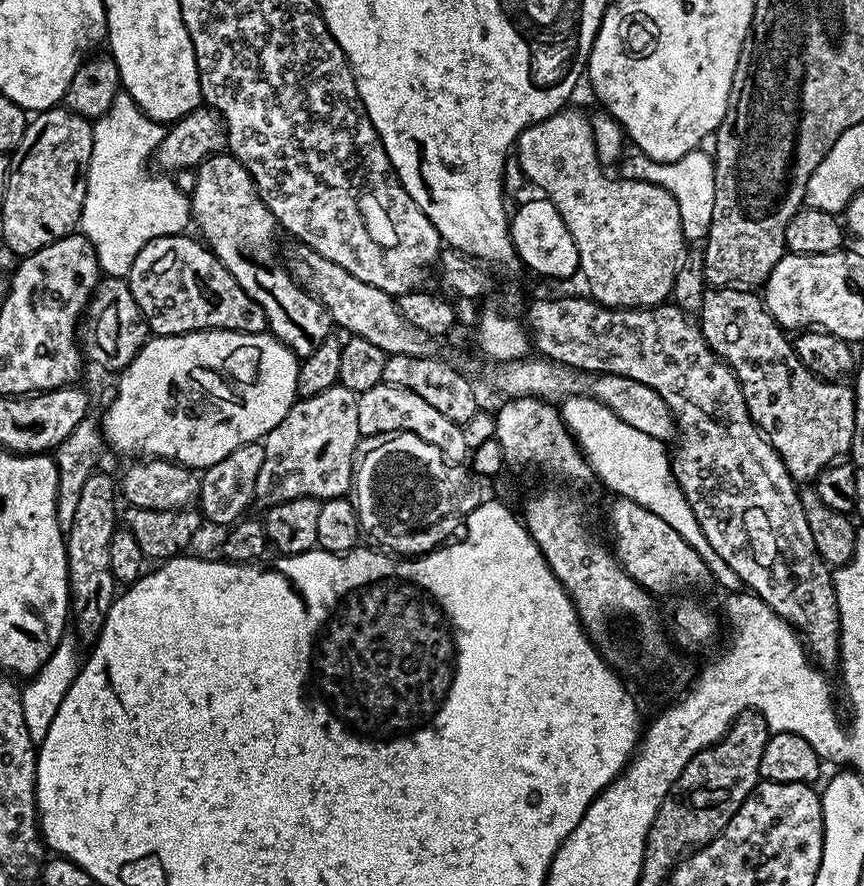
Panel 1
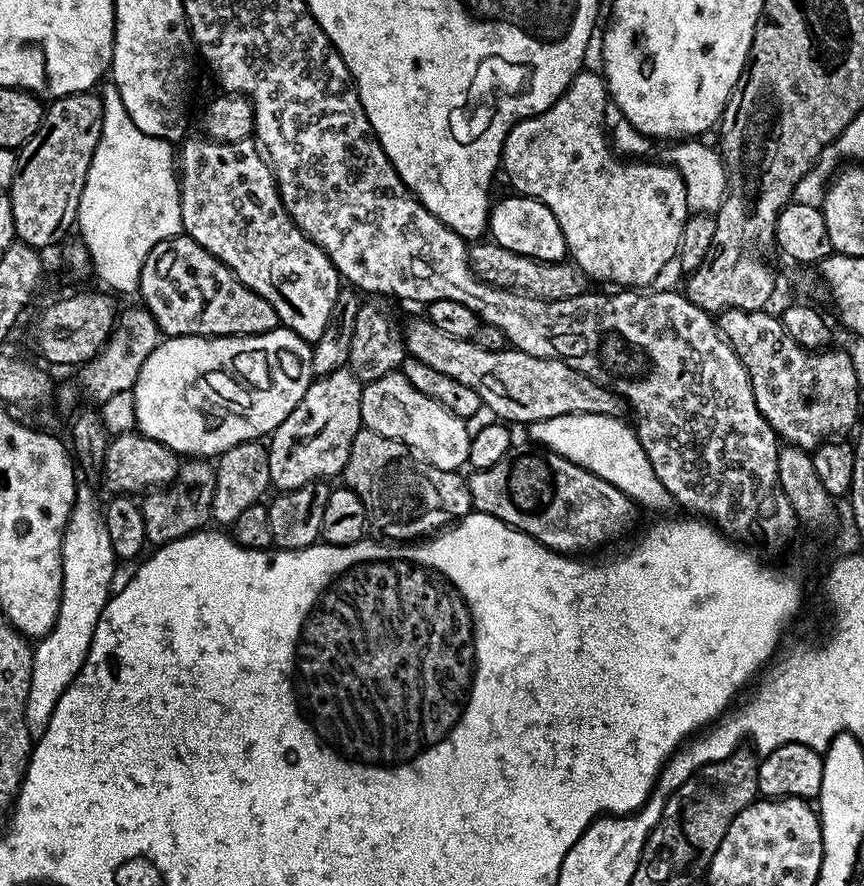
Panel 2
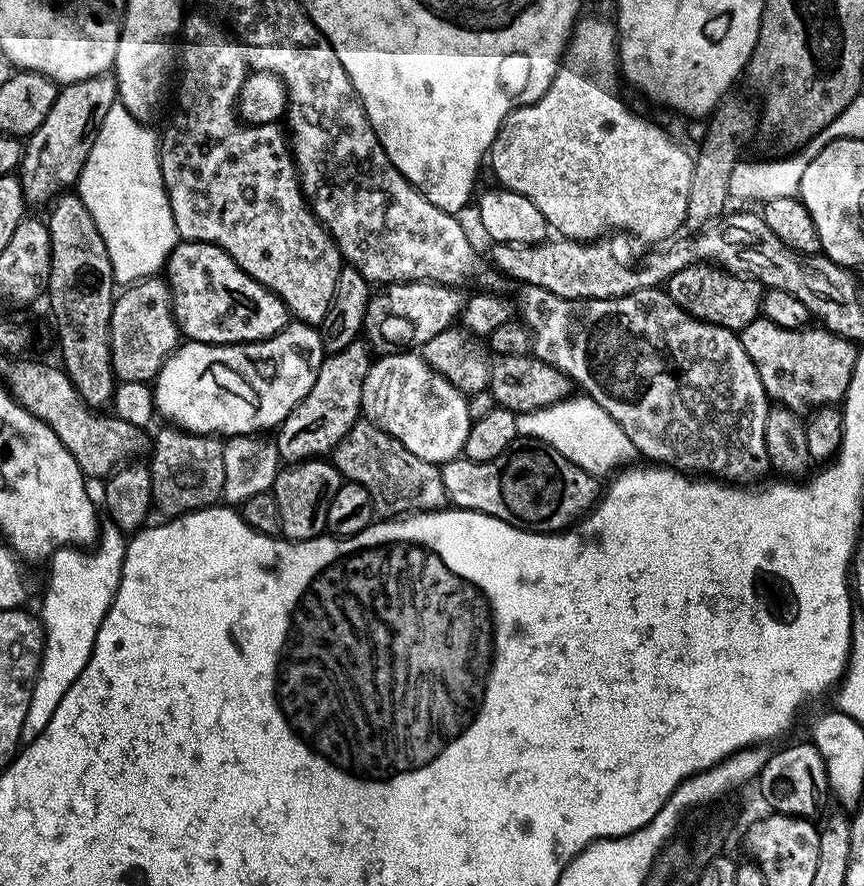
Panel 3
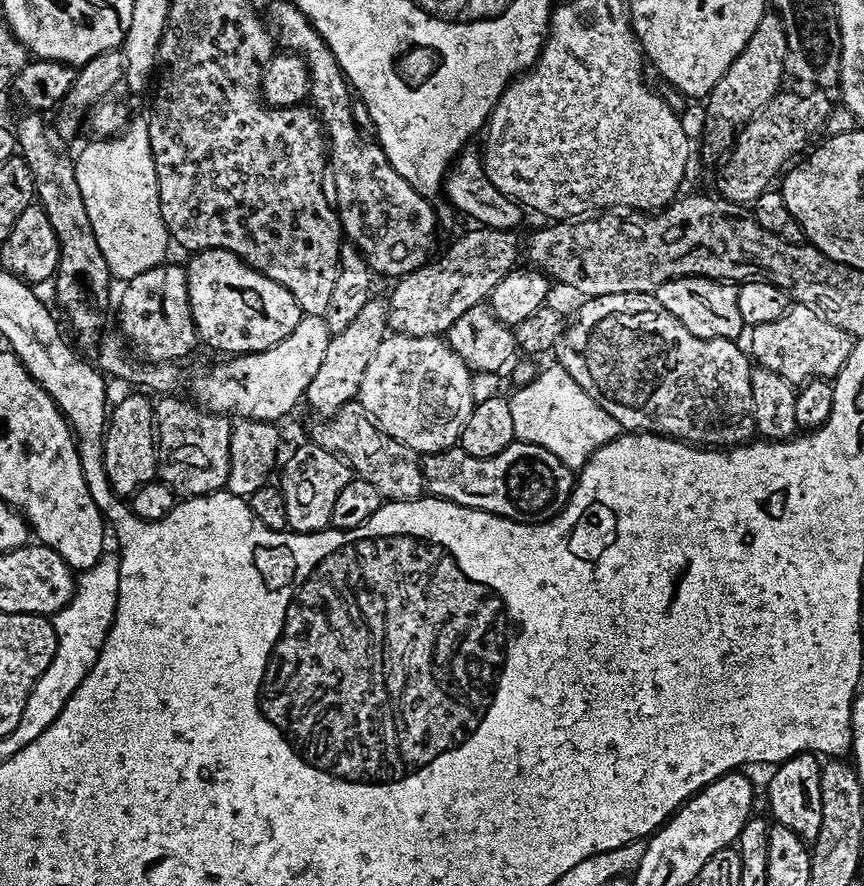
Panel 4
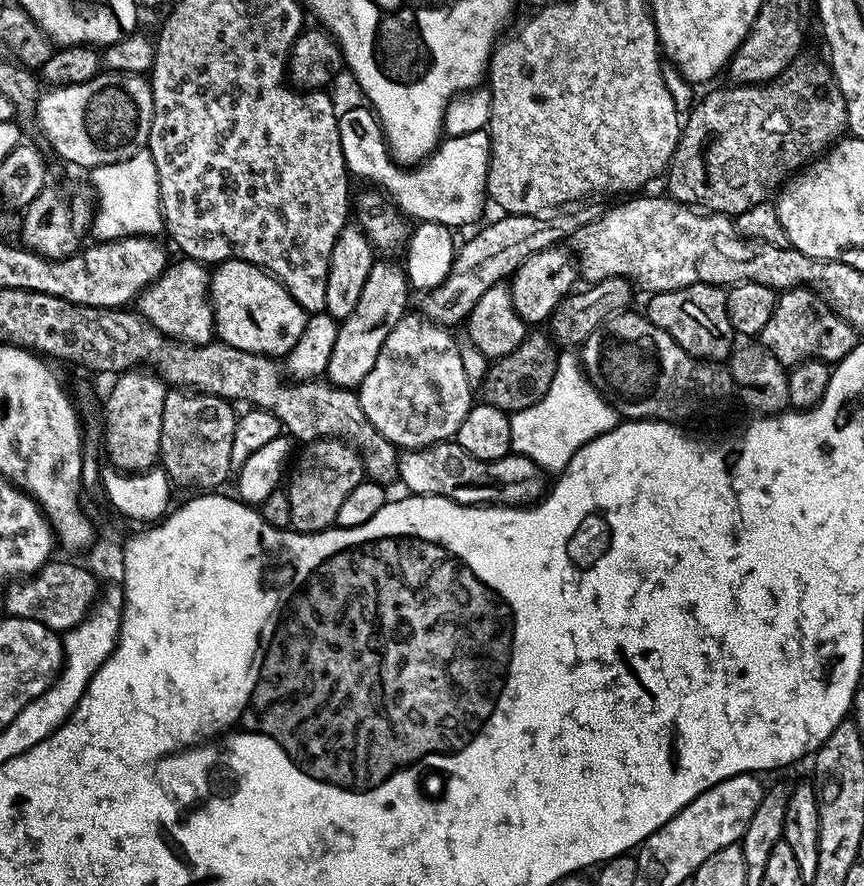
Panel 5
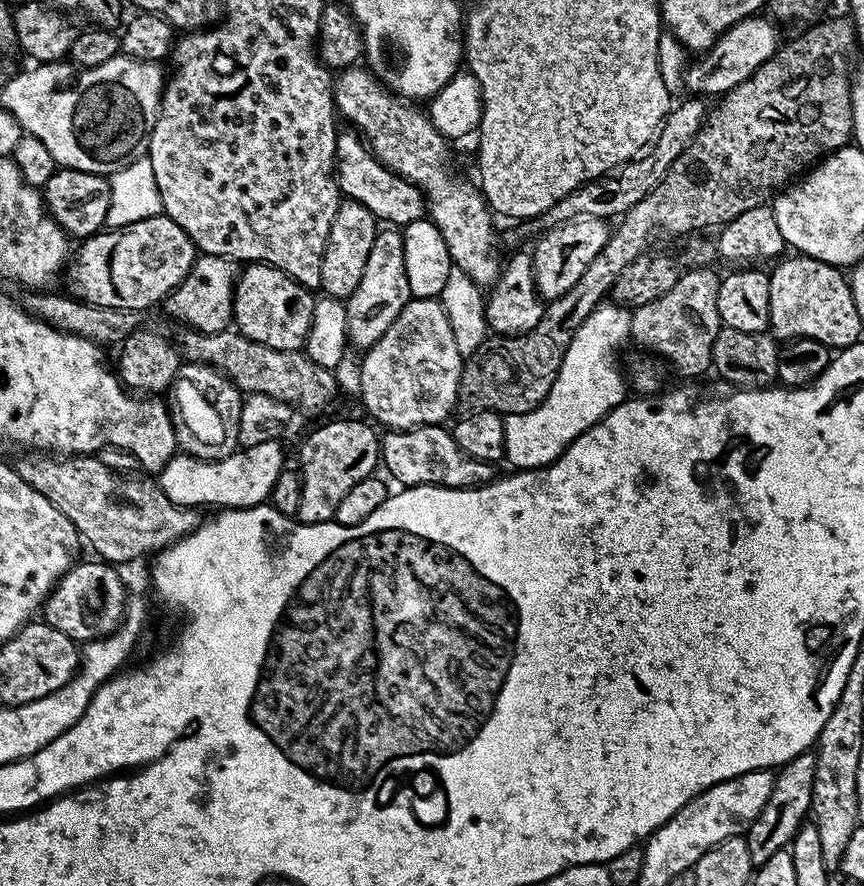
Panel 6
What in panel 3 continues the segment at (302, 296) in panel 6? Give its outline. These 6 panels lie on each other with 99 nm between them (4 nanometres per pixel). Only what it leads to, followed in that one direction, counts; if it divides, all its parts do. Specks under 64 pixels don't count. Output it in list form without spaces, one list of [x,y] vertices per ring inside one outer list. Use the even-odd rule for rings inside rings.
[[[190,240],[187,242],[177,243],[176,249],[168,256],[166,265],[166,279],[168,282],[168,289],[172,291],[172,312],[176,315],[176,325],[180,327],[181,333],[189,341],[198,344],[253,344],[256,340],[269,340],[272,336],[277,336],[284,325],[289,323],[290,313],[288,307],[280,301],[279,296],[269,292],[252,276],[247,276],[242,269],[240,269],[234,262],[234,258],[230,258],[230,254],[226,254],[216,244],[202,244],[199,240]]]

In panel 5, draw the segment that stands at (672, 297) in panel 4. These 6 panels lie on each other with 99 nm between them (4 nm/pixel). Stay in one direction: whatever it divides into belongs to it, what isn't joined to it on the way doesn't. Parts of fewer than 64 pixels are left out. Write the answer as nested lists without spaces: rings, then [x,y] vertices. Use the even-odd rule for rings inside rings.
[[[691,284],[669,292],[658,292],[647,297],[646,315],[650,322],[668,334],[691,356],[720,362],[733,347],[734,329],[728,313],[728,294],[723,287],[714,284]]]

